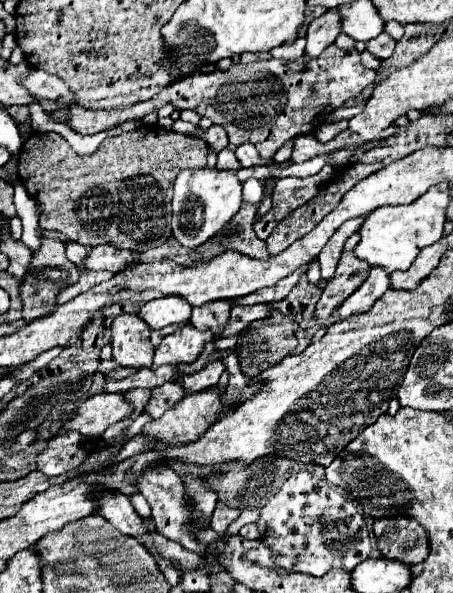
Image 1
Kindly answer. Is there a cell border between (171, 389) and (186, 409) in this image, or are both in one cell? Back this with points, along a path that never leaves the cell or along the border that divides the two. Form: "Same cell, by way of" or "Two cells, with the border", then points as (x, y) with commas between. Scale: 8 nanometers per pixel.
Two cells, with the border (154, 419), (160, 418), (167, 410), (172, 409), (172, 407), (176, 403), (179, 403), (181, 401), (181, 398), (184, 398), (184, 393)

